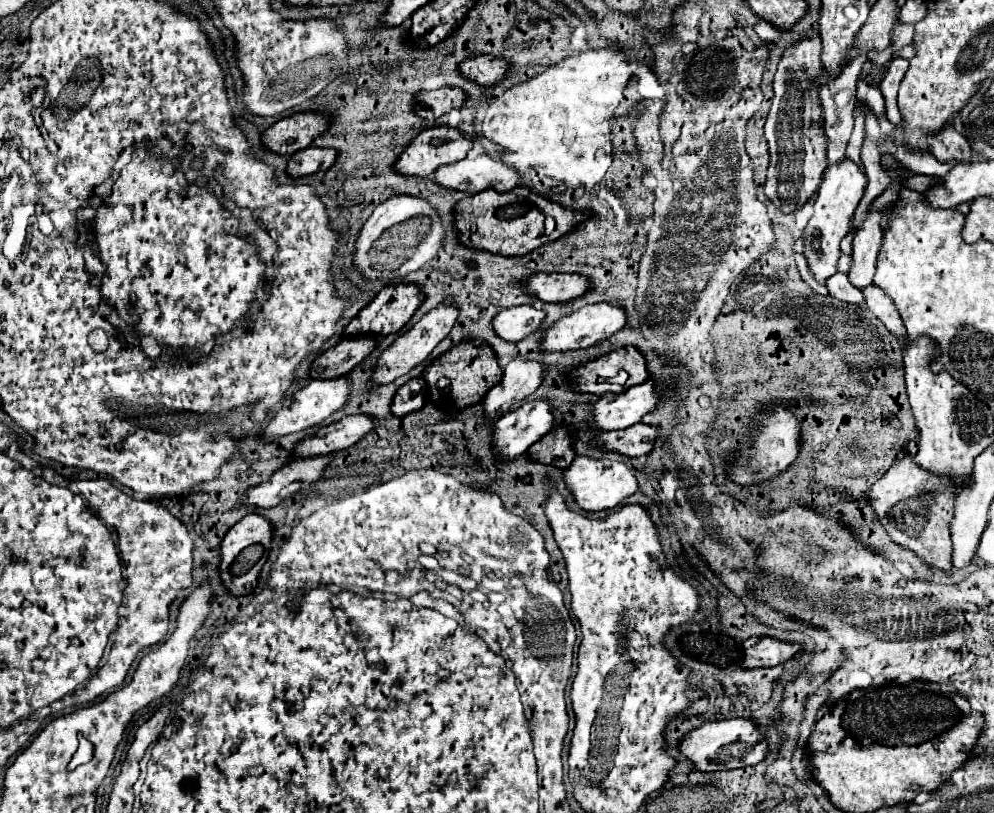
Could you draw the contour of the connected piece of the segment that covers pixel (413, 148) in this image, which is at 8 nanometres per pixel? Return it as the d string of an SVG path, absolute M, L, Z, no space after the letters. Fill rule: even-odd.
M427 127L401 153L397 169L405 175L433 175L441 165L465 159L471 147L473 141L455 127Z

